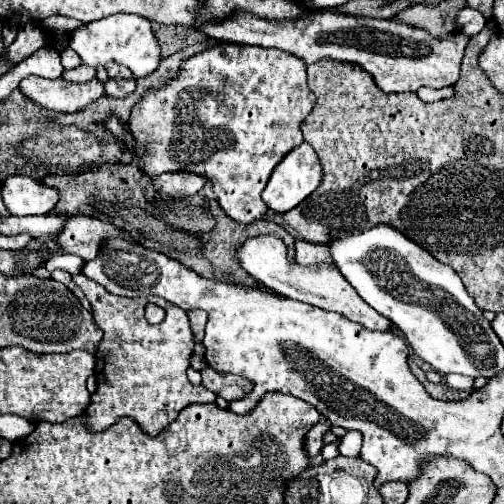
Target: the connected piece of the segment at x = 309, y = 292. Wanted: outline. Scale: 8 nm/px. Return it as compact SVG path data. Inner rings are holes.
M258 235L252 239L246 239L238 249L236 257L240 267L252 275L258 283L264 287L272 289L274 293L282 297L290 297L314 307L320 307L324 311L334 311L344 315L350 321L360 323L366 329L376 329L376 331L388 331L390 321L386 321L380 313L376 313L370 305L364 303L364 299L354 291L354 287L342 277L342 273L332 265L332 263L316 263L316 265L298 265L296 259L290 259L288 247L282 239L276 235Z

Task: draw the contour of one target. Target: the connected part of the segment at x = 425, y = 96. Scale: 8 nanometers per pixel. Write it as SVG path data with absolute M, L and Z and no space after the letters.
M444 87L444 89L422 89L416 93L422 101L440 101L440 99L448 99L450 95L454 95L452 87Z

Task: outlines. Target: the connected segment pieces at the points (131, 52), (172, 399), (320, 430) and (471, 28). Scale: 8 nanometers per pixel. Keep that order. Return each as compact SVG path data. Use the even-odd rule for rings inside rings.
M130 13L108 15L104 19L74 29L70 35L70 47L80 55L80 59L86 65L94 68L114 61L124 63L132 73L148 73L148 71L156 71L156 67L160 65L160 45L152 31L150 21Z
M74 275L74 283L84 291L92 305L94 323L104 331L104 337L96 351L96 383L98 389L86 407L88 431L106 431L118 419L128 417L142 427L146 435L156 437L162 433L178 413L192 403L214 403L216 395L202 385L192 385L186 377L190 357L194 351L194 335L186 311L174 307L162 297L138 297L126 299L110 295L102 285L86 279L86 275ZM154 303L166 311L166 317L158 325L150 325L144 317L144 307Z
M320 419L308 433L306 433L306 451L310 457L318 457L322 447L324 447L324 433L328 433L332 427L332 423L328 419Z
M470 7L462 9L458 13L458 31L466 31L466 35L478 35L486 25L484 15L480 15L480 11L474 11Z

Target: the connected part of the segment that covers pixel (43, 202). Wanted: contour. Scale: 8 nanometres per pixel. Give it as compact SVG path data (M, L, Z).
M13 175L1 186L6 209L12 215L46 215L52 211L60 199L56 187L48 187L28 176Z

